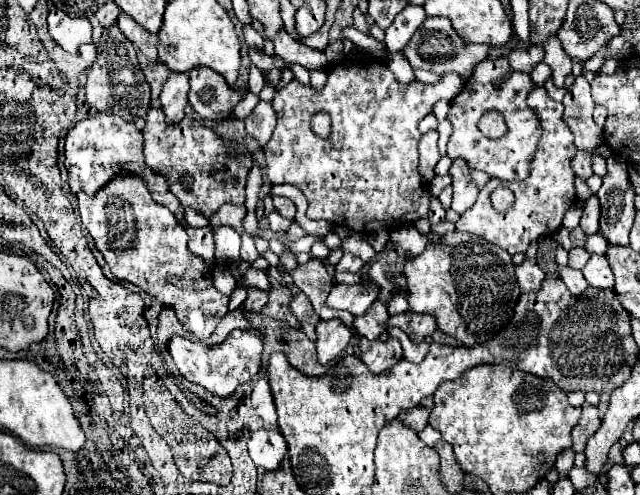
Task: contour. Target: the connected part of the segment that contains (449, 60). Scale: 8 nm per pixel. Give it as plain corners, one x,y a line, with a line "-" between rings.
428,17
416,29
416,33
408,41
408,45
402,49
402,55
408,59
408,63
414,69
434,71
434,73
440,73
440,75
454,71
454,73
466,77
476,63
480,63
480,61
484,61
488,57
488,51
490,51
488,45
464,45
462,39
452,29
448,19
444,19
444,17

